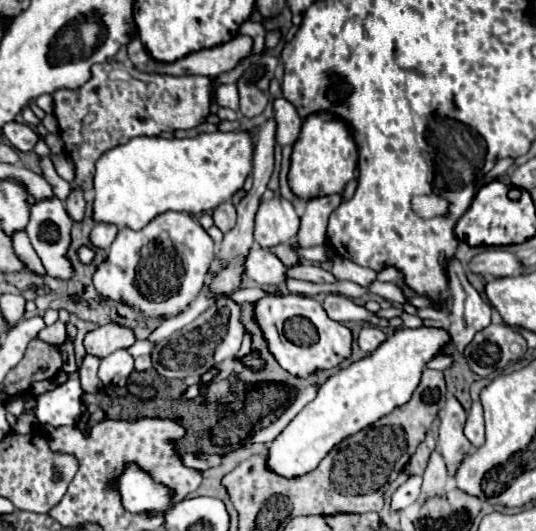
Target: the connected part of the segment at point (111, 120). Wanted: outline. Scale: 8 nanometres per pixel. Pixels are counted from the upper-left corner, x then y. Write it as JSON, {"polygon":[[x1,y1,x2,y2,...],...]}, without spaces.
{"polygon":[[103,62,91,68,91,80,77,90,57,90,53,94,53,114,59,122,59,134,65,142,65,152,71,156,75,164,75,188,83,192,93,190,93,172,97,160,117,144,125,144,135,136,157,136,161,132,187,130,201,124,209,114,209,98,211,98,211,78,203,76,169,76,157,72,141,72,131,68,121,72,121,62]]}

